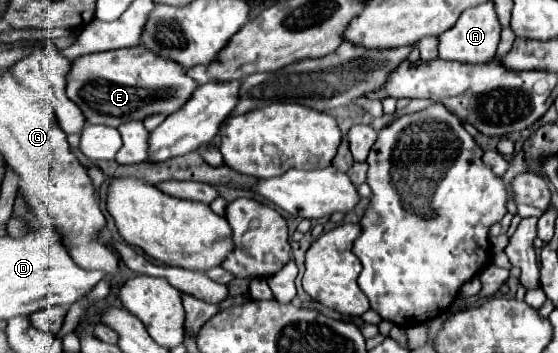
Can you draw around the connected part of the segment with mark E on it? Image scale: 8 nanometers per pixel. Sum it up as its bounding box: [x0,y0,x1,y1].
[66,46,198,128]

